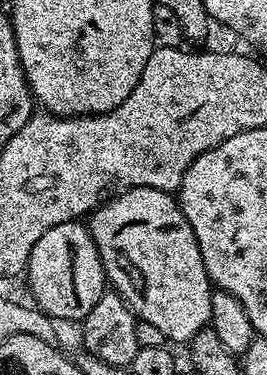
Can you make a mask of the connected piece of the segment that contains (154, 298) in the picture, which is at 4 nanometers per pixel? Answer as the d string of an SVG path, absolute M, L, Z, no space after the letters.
M128 188L114 195L103 200L94 209L88 220L88 227L92 238L96 242L96 250L100 254L100 262L103 270L106 272L109 287L124 298L124 302L134 311L138 320L152 322L152 326L157 326L166 336L167 341L174 343L175 340L176 343L185 345L199 330L209 325L210 315L212 314L212 298L210 297L212 285L208 274L204 270L204 258L200 258L200 246L196 242L196 234L192 230L192 226L188 226L188 218L184 218L182 207L178 204L177 199L169 192L156 190L155 188Z

